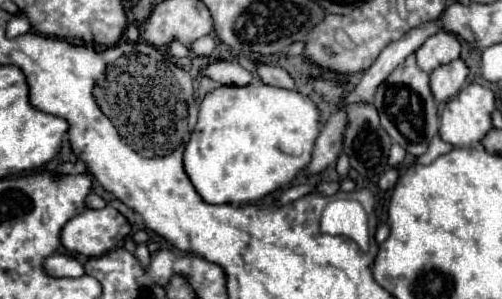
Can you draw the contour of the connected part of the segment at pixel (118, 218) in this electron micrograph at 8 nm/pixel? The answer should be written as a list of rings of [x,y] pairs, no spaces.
[[[107,205],[103,209],[85,209],[73,217],[61,231],[61,243],[69,253],[99,257],[111,251],[129,233],[129,219]]]

